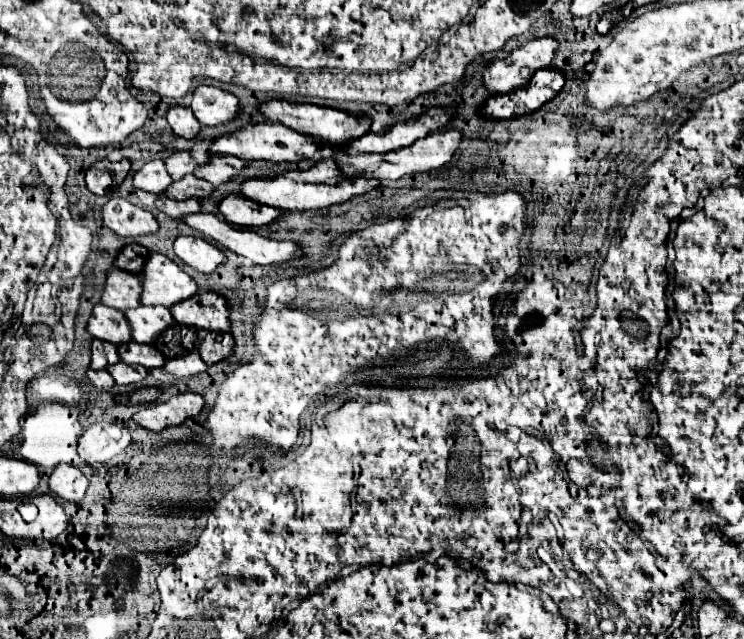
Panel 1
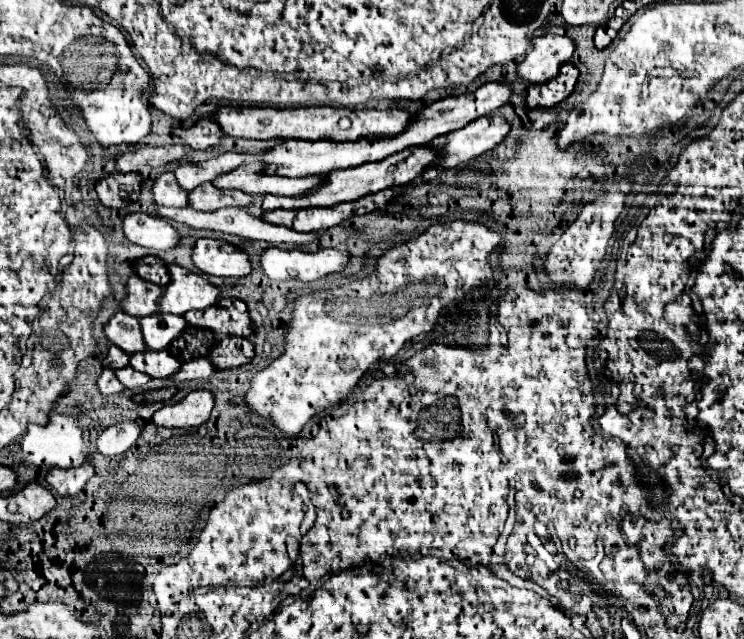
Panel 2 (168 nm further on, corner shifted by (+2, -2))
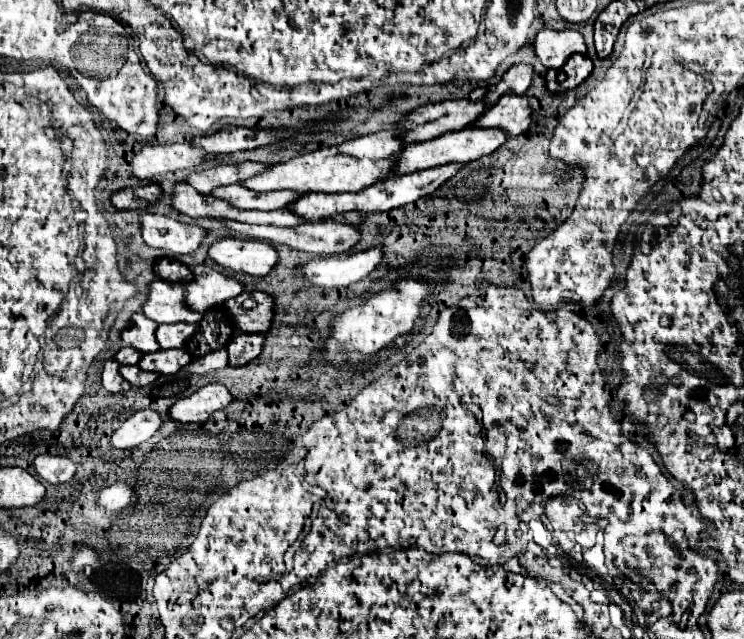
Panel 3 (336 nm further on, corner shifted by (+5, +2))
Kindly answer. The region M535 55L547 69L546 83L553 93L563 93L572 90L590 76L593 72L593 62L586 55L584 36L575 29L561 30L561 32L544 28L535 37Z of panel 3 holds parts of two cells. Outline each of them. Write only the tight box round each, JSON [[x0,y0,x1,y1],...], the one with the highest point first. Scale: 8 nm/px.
[[535,28,586,69],[546,54,593,93]]

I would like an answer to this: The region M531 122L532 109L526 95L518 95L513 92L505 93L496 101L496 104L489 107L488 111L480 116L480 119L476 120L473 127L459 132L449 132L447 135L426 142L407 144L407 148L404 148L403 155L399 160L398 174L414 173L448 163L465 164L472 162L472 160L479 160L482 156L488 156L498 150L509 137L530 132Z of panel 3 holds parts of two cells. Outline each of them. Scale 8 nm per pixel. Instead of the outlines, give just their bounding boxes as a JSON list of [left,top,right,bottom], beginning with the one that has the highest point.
[[473,92,532,137],[398,127,508,174]]

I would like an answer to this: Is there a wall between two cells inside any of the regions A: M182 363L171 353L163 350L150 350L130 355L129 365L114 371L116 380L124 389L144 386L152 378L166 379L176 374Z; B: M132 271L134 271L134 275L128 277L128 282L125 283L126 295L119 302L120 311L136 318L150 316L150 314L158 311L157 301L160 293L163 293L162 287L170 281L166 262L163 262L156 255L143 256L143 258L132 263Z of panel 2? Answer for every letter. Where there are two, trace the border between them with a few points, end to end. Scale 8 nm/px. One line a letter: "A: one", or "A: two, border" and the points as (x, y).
A: two, border (129, 365), (146, 373), (151, 378)
B: two, border (134, 275), (136, 274), (148, 282), (157, 283), (161, 287)

